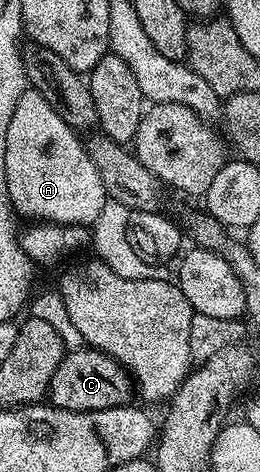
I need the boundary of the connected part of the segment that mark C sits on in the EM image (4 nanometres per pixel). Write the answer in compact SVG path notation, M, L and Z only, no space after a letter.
M81 346L75 350L67 351L62 357L60 366L56 366L56 374L52 376L49 403L55 408L72 410L73 412L95 412L120 408L131 403L132 377L118 361L100 352L96 348Z

